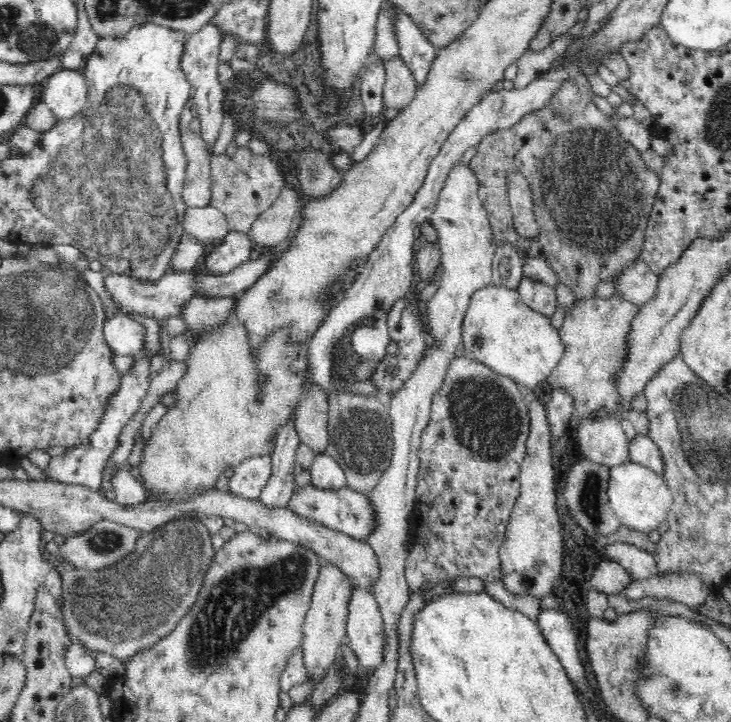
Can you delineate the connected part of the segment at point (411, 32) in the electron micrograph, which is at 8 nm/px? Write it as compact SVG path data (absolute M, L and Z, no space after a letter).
M403 13L398 16L398 33L402 62L407 66L415 90L418 91L428 82L432 64L436 60L435 49L428 38L422 36L413 25L413 21Z

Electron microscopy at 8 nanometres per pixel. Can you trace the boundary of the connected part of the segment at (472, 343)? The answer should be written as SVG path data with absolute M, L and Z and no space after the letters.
M493 285L474 292L462 325L461 341L461 354L509 378L522 390L538 388L566 353L560 331L548 315L526 305L516 289Z

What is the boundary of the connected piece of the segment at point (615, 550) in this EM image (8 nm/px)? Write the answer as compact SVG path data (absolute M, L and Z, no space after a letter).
M617 542L605 546L608 560L612 560L630 571L636 580L659 574L653 555L644 548L630 542Z

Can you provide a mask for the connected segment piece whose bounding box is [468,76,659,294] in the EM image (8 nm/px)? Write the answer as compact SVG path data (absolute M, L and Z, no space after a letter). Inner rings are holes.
M572 76L568 82L562 84L560 90L558 90L543 107L530 111L511 127L499 129L494 134L482 137L477 142L477 152L468 165L471 174L473 174L475 178L475 182L477 182L477 195L482 203L482 207L486 210L488 217L493 219L492 228L497 231L495 240L497 242L508 240L518 250L521 250L524 256L544 259L553 268L557 278L566 284L566 286L570 287L574 294L592 294L597 283L609 281L622 266L628 264L632 259L639 257L640 244L642 244L644 229L647 226L650 214L651 200L659 185L657 173L645 166L642 159L639 157L639 151L633 146L630 146L630 144L618 134L618 131L614 128L612 120L609 119L608 115L603 113L599 108L596 108L594 104L591 104L591 100L589 99L591 93L587 85L586 77ZM509 168L522 168L526 179L528 179L531 188L534 223L536 223L536 227L538 227L536 236L523 236L516 227L513 212L511 211L511 204L507 197L505 183L505 170Z

